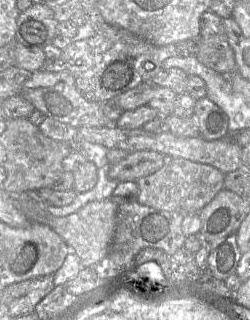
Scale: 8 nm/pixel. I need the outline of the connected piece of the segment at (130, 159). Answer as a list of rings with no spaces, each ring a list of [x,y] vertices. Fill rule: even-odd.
[[[156,151],[128,153],[122,160],[110,164],[108,176],[117,182],[134,181],[148,176],[167,162],[167,157]]]

